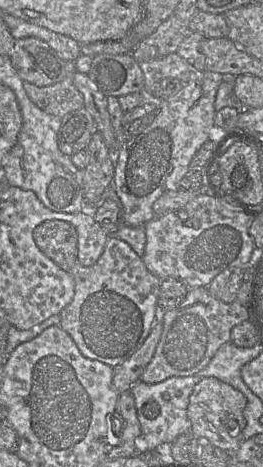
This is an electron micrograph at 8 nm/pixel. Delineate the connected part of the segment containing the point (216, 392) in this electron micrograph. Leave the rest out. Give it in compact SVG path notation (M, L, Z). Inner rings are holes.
M215 377L202 379L194 386L189 397L187 415L191 422L191 432L197 438L206 438L224 451L234 451L244 440L246 421L243 411L246 403L246 397L231 385Z

